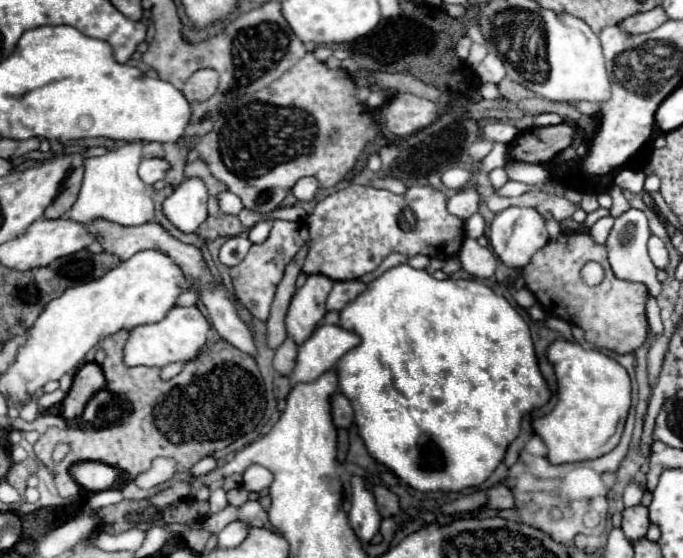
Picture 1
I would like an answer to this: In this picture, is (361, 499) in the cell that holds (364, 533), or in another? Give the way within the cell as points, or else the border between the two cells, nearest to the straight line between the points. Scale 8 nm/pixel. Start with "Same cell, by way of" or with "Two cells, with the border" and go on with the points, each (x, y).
Same cell, by way of (369, 521)

